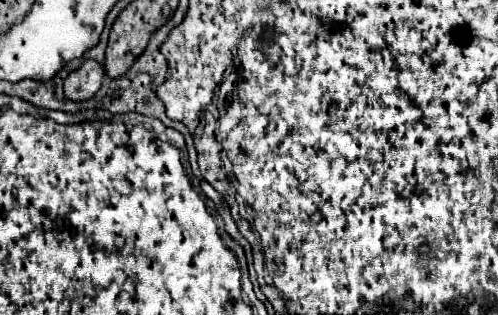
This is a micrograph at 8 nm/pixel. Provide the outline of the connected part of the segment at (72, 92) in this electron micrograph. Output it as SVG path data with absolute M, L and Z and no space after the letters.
M86 60L76 72L70 72L64 80L64 96L74 102L90 100L102 84L104 66L96 60Z

